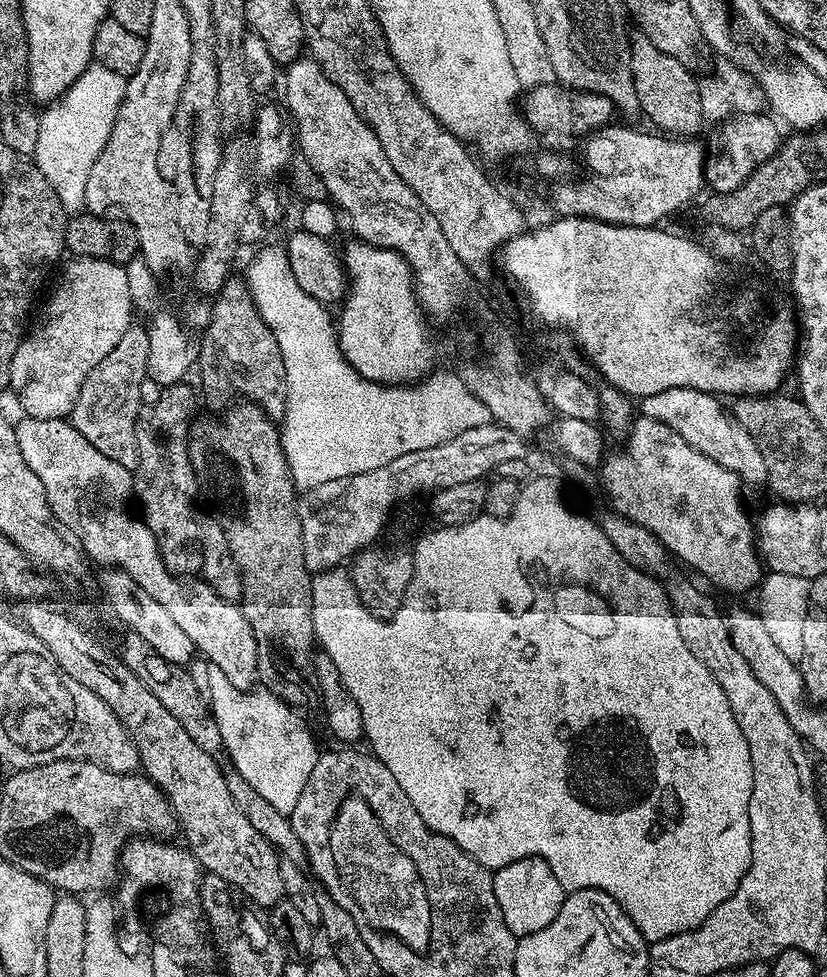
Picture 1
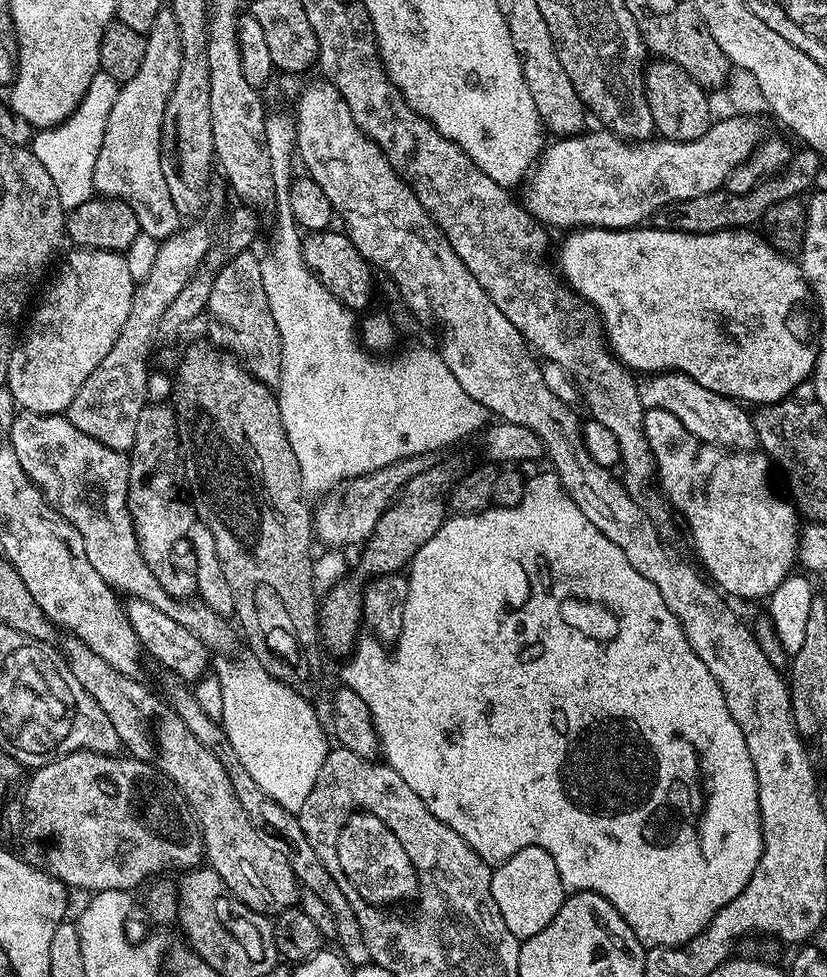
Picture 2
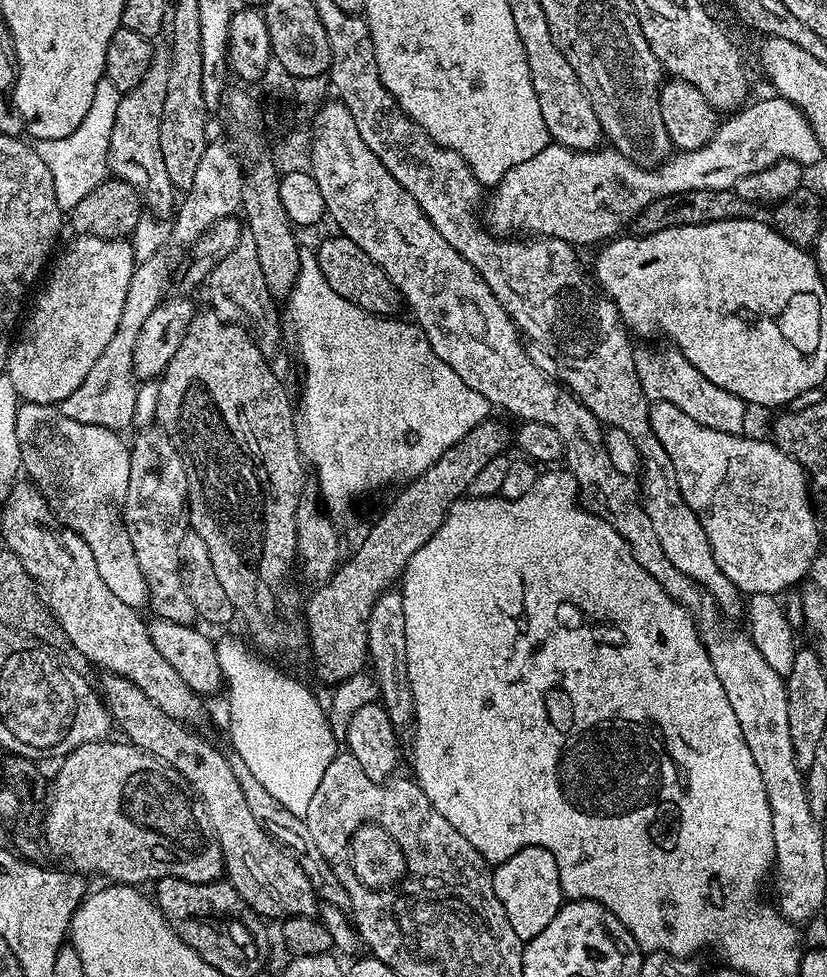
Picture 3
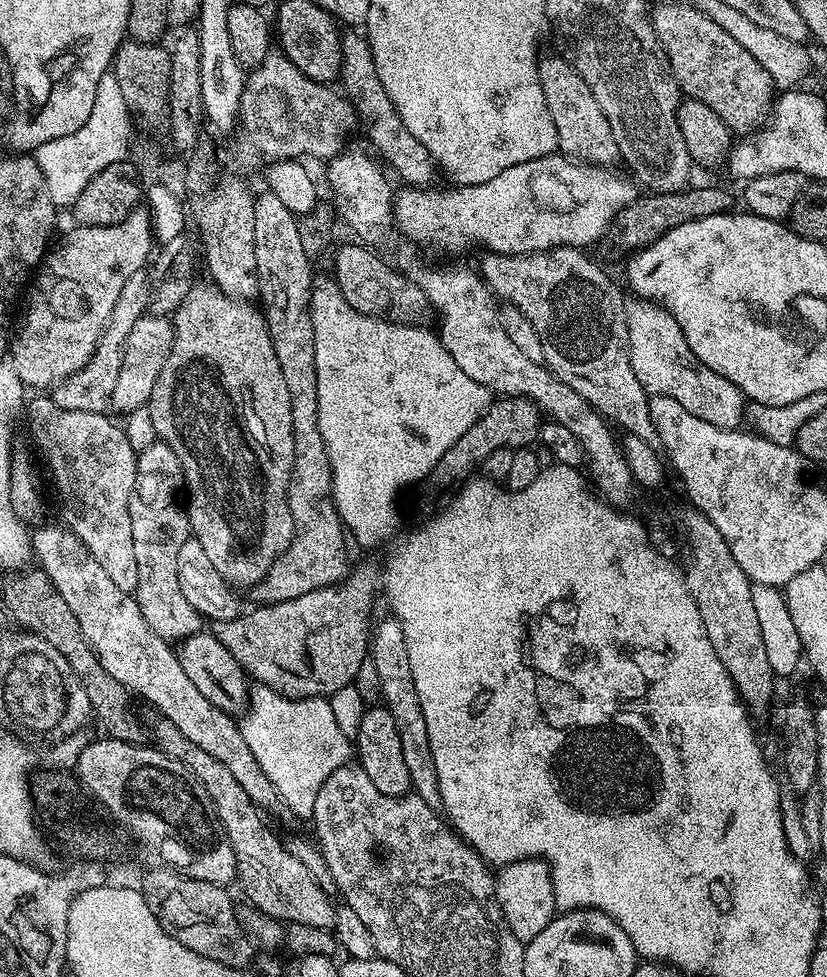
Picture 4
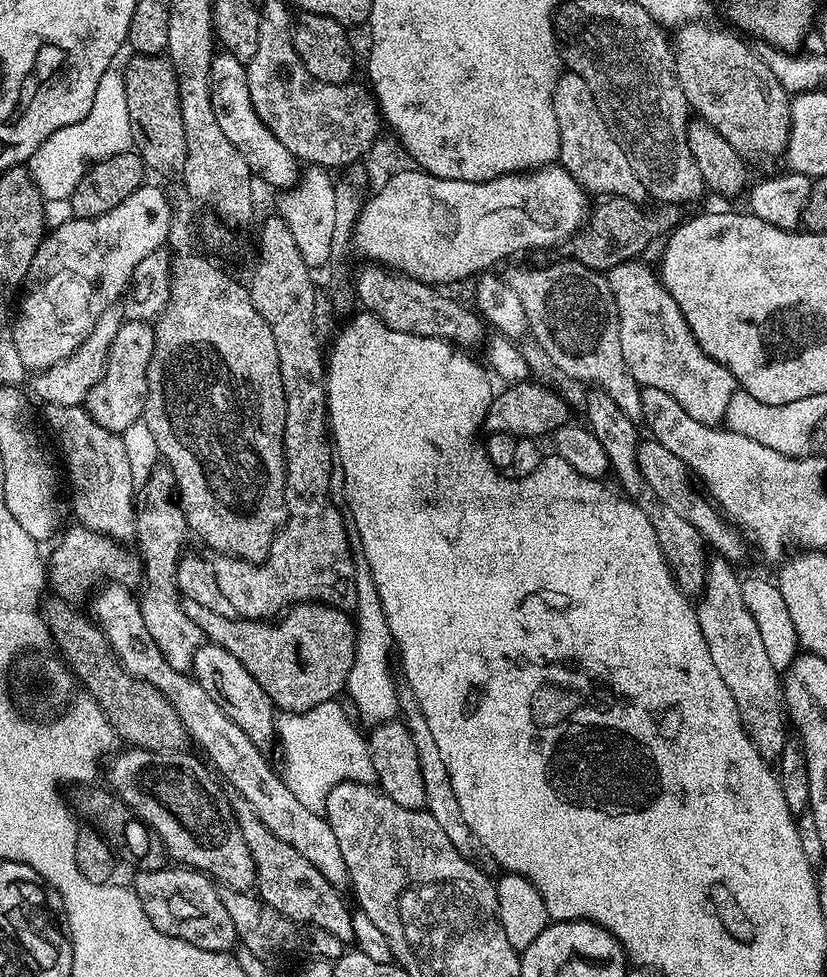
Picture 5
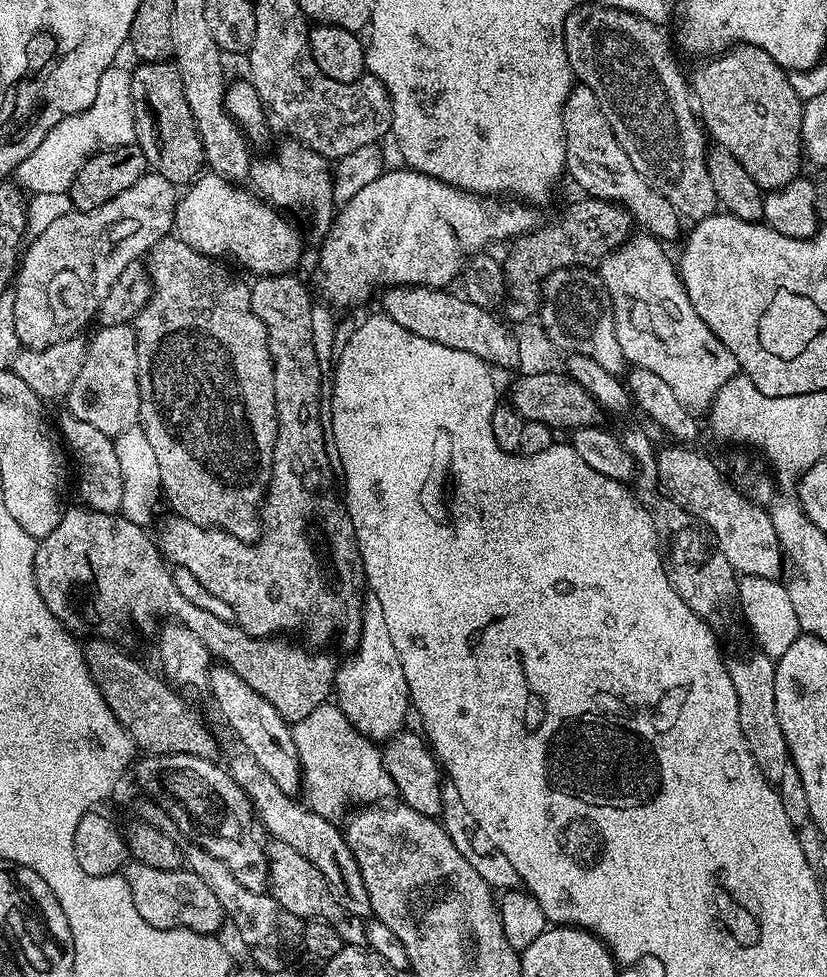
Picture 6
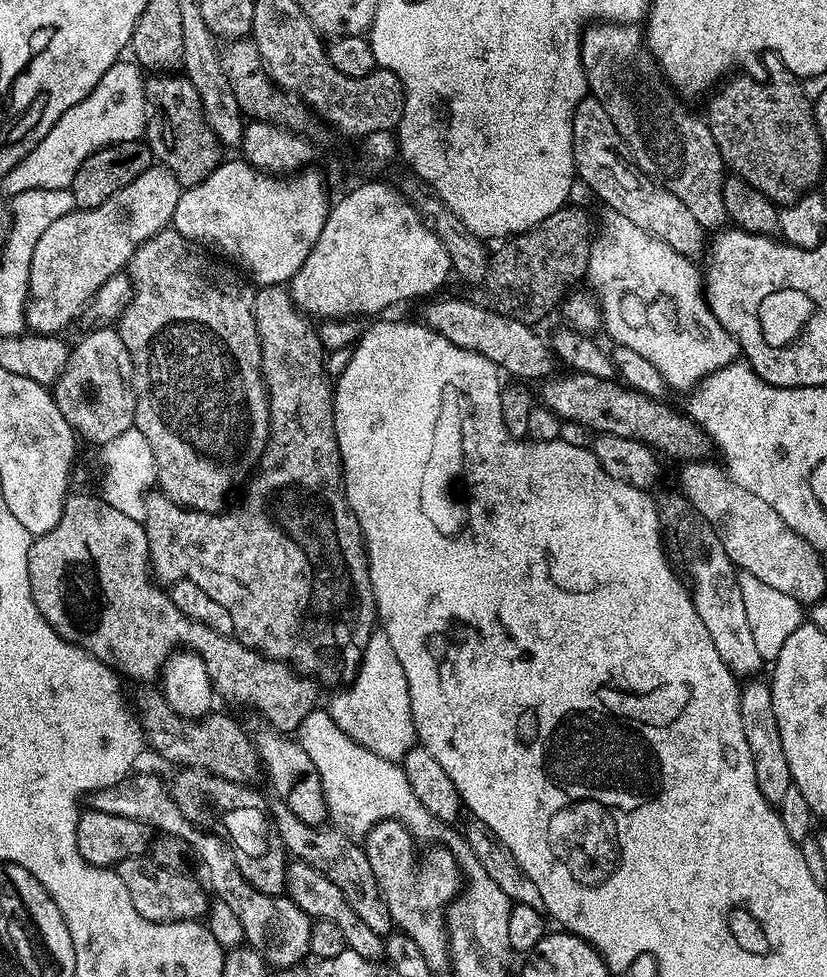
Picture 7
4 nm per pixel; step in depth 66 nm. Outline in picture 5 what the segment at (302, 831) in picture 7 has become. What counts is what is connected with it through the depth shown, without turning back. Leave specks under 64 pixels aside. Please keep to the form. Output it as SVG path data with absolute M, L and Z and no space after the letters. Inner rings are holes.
M108 582L91 597L91 615L110 642L112 653L120 659L120 664L130 675L150 682L150 686L154 686L154 690L162 693L166 702L174 706L191 743L196 743L201 748L199 751L206 757L207 763L223 777L226 784L228 779L227 787L232 787L239 799L250 802L250 810L258 814L258 818L266 826L266 830L274 834L274 838L282 838L282 842L294 846L294 850L298 850L298 854L302 854L306 862L313 864L323 874L326 882L337 886L347 885L346 862L342 859L342 852L338 850L338 840L334 838L334 830L330 830L327 819L298 802L284 784L281 773L268 765L261 748L254 746L254 742L246 738L246 730L242 730L242 726L234 723L226 710L222 710L222 706L210 699L210 694L202 690L195 678L189 673L174 670L170 662L162 658L158 642L150 638L150 630L146 630L146 622L142 622L139 599L128 592L131 591L125 585Z

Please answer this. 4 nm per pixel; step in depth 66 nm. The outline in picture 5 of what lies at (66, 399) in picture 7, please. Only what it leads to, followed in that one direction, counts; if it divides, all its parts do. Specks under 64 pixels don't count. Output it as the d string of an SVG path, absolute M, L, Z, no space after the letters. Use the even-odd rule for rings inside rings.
M124 320L108 351L102 378L88 392L88 413L100 426L111 432L124 433L126 426L142 419L144 399L148 393L148 367L154 350L155 327L142 320Z

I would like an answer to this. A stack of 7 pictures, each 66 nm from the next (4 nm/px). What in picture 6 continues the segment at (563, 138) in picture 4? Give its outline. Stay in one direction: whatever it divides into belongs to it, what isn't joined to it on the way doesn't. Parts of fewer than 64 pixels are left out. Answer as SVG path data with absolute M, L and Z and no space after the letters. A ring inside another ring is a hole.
M577 83L564 103L564 137L566 138L566 162L564 167L567 175L581 188L581 193L598 200L609 200L619 204L632 215L633 221L640 224L645 233L656 237L661 242L669 242L680 232L682 217L675 206L630 162L626 150L614 138L614 130L610 130L610 122L606 122L606 114L602 114L602 106L598 106L598 98L594 98L594 90L585 84Z

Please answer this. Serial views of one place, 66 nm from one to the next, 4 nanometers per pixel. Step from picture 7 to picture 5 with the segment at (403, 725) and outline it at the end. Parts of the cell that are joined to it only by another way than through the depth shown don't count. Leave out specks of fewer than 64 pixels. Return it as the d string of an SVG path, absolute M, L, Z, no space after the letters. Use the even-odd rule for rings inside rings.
M363 554L355 557L354 586L356 587L356 607L354 623L356 626L356 649L354 662L350 666L346 696L352 699L356 712L368 723L368 726L384 724L387 720L397 719L400 711L400 694L398 683L392 677L392 664L388 655L393 655L394 641L390 634L390 626L386 614L382 610L382 602L378 594L378 586L374 586L374 574L370 570L370 562Z

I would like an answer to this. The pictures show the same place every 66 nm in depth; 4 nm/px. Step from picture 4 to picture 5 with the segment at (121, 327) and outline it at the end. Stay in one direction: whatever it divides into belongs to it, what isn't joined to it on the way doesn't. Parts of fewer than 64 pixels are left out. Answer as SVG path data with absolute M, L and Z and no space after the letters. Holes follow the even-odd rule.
M119 307L107 308L98 318L94 330L85 336L82 346L74 354L70 354L62 362L49 368L41 368L35 373L30 392L37 401L58 406L80 406L88 399L88 392L102 378L104 367L108 361L108 351L114 342L114 334L118 334L122 323L122 312Z

